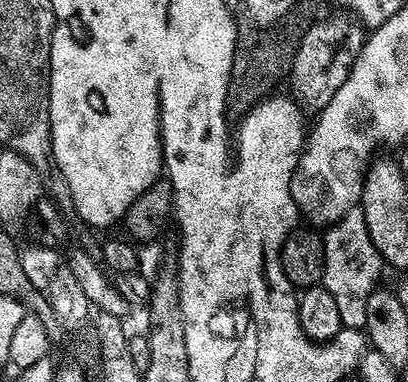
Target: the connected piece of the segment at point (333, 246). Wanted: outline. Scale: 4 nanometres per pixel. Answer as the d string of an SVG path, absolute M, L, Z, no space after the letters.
M358 205L351 207L343 217L323 232L322 238L324 241L324 269L321 275L321 284L337 302L338 315L342 319L343 327L362 329L366 321L366 301L370 292L375 290L376 281L382 269L384 270L383 259L377 253L377 247L370 241L363 208Z

